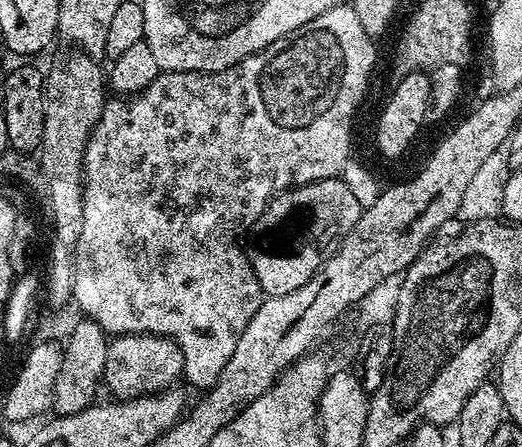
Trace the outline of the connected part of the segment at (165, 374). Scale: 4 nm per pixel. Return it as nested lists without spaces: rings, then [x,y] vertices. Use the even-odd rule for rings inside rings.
[[[119,334],[109,342],[107,348],[107,360],[103,375],[104,385],[109,385],[109,390],[114,399],[128,400],[130,398],[143,398],[152,396],[160,391],[170,389],[176,378],[183,374],[183,352],[179,344],[175,344],[169,338],[160,338],[157,334]]]

